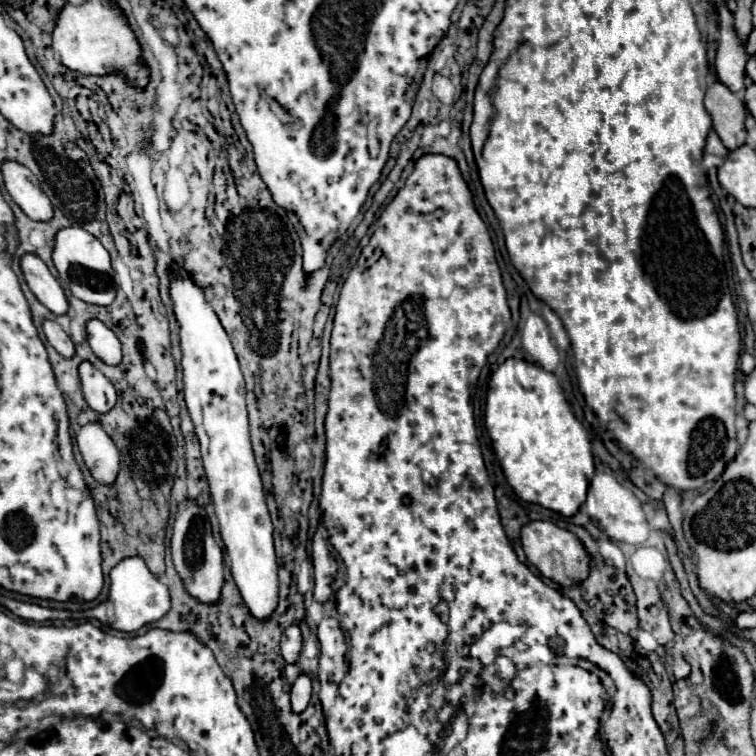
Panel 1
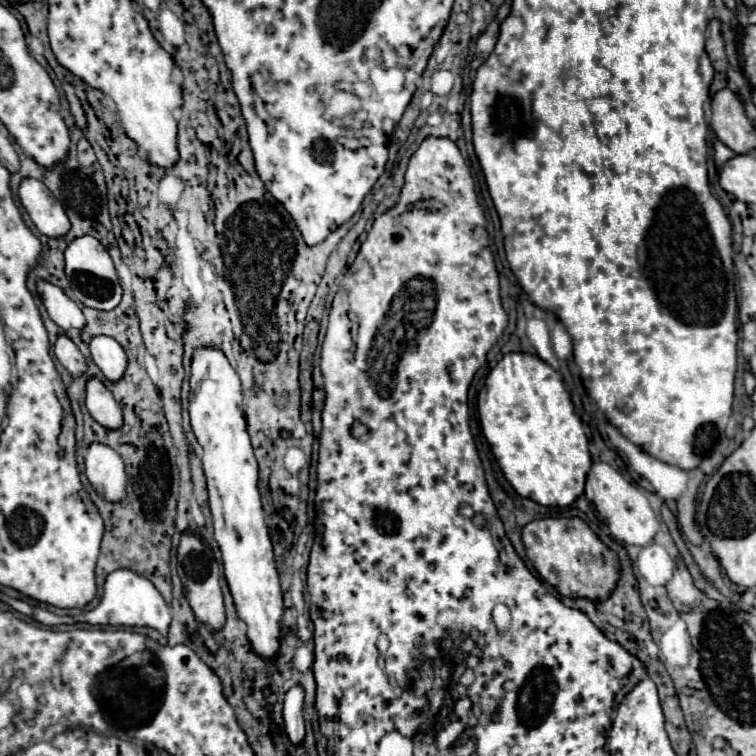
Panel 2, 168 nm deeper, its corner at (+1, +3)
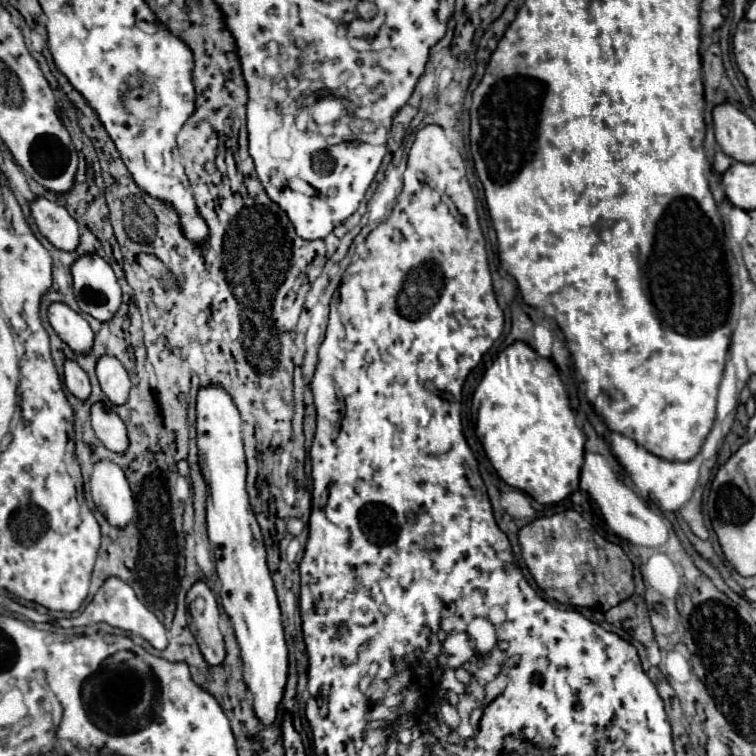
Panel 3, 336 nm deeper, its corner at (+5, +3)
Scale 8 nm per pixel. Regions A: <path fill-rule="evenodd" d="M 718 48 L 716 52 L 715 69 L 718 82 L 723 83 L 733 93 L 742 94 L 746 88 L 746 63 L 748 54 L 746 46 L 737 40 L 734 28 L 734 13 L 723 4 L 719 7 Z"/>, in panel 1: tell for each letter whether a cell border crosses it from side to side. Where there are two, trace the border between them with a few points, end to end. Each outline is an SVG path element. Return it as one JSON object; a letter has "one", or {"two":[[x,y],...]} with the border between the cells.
{"A":"one"}

